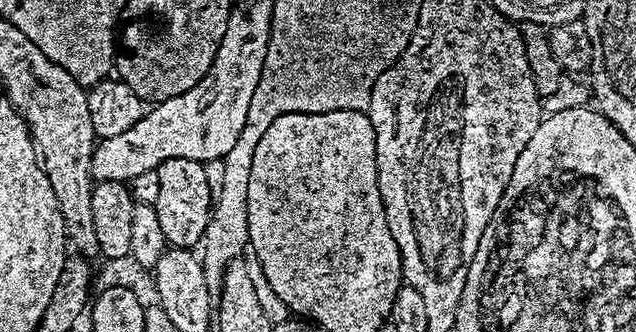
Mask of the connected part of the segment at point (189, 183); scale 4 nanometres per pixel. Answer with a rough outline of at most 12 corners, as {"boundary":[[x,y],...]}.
{"boundary":[[200,160],[156,169],[167,245],[194,250],[216,203]]}

